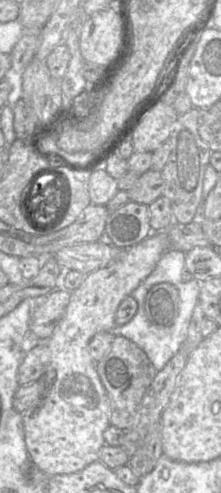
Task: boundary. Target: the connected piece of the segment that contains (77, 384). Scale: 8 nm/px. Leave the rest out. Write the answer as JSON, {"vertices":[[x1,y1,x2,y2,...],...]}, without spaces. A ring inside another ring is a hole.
{"vertices":[[166,230,152,232,136,245,123,250,109,265,87,274,82,284,71,293,70,302,62,320,49,338,50,363,42,377,43,395,38,402,20,413,24,439,32,464,47,476,71,474,83,470,99,460,99,450,105,445,104,432,110,426,110,403,107,392,96,371,96,363,89,353,92,337,116,326,115,315,121,302,154,270,163,253,169,249]]}

